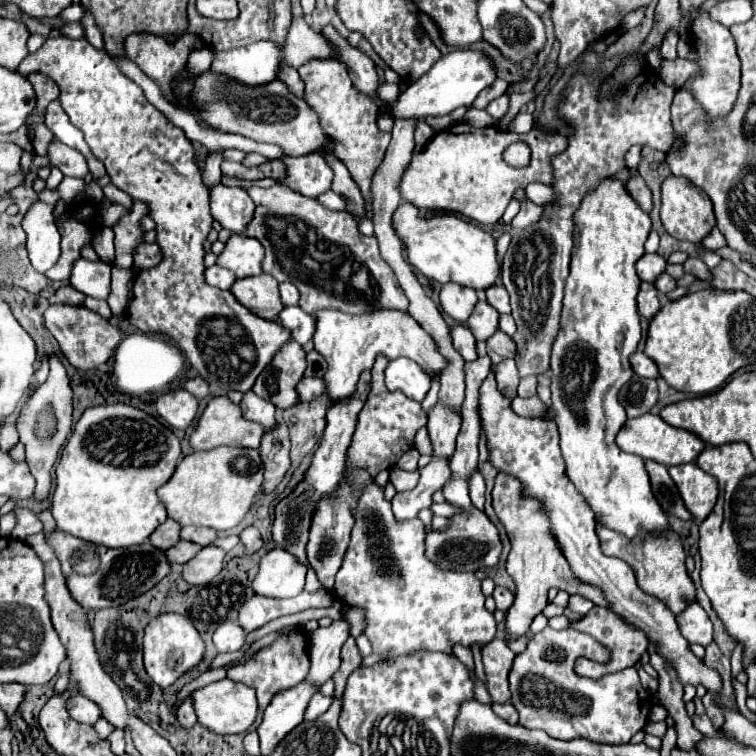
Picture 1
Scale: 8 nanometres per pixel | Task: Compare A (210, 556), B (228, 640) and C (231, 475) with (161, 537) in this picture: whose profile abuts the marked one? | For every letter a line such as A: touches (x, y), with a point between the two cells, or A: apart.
A: apart
B: apart
C: touches (176, 521)

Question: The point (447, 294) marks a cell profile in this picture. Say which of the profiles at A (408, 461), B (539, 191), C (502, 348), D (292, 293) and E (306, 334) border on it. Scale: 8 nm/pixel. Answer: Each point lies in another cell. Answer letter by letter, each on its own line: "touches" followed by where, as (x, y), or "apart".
A: apart
B: apart
C: apart
D: apart
E: apart

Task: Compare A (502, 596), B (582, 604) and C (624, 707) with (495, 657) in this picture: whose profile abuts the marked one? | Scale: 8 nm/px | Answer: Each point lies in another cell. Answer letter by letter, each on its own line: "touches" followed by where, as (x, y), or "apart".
A: apart
B: apart
C: touches (508, 678)

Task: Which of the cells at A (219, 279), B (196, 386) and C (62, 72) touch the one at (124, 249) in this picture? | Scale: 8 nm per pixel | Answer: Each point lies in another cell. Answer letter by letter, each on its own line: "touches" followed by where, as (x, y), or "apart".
A: apart
B: apart
C: touches (144, 205)

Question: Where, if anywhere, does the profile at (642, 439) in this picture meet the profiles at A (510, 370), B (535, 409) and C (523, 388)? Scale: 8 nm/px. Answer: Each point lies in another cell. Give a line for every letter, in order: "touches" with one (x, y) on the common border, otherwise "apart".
A: apart
B: apart
C: apart

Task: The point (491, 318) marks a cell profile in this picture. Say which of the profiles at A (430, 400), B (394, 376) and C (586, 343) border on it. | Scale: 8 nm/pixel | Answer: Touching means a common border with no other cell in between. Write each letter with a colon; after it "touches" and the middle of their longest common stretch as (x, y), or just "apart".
A: apart
B: apart
C: apart

